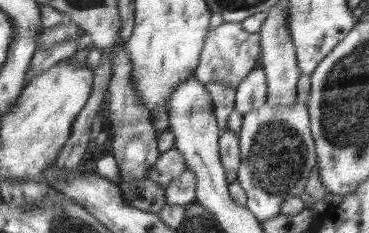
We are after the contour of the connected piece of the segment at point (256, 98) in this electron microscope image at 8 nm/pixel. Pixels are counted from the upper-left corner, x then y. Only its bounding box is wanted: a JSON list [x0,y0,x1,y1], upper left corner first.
[234,66,268,115]

